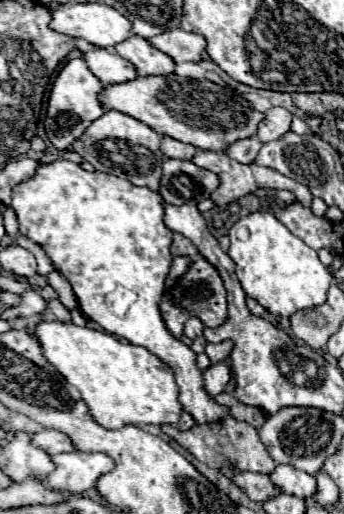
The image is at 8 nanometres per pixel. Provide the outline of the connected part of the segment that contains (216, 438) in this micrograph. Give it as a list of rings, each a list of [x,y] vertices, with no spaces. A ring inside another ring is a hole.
[[[226,418],[224,422],[214,424],[214,426],[194,426],[186,432],[180,432],[176,426],[166,426],[166,424],[160,428],[162,428],[162,432],[166,432],[182,448],[186,448],[190,454],[194,454],[200,462],[208,464],[210,468],[226,470],[228,466],[232,466],[242,472],[248,470],[248,472],[262,472],[262,474],[270,474],[276,468],[276,462],[266,452],[266,446],[262,444],[258,430],[236,418]]]

